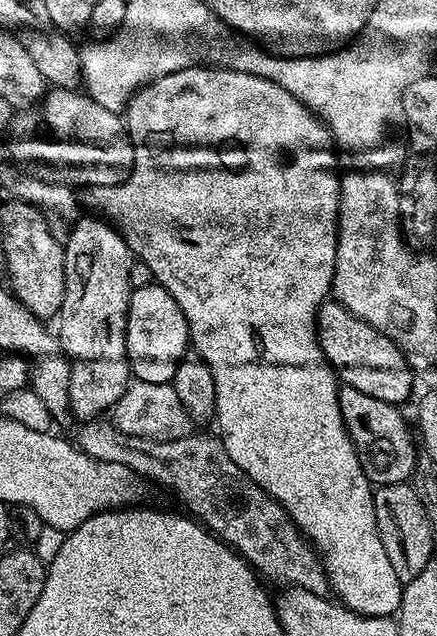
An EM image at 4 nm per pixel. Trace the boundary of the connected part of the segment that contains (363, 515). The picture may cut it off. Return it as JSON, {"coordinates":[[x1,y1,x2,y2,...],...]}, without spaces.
{"coordinates":[[192,66,171,72,147,83,142,90,135,91,127,107,127,129,133,145,132,170,119,186,94,186,91,192,82,193,80,205,89,209,86,211,96,212,110,226,120,230,134,259,145,262,147,268,151,268,154,283,167,288,167,292,175,296,179,308,183,308,183,316,189,325,192,353,202,358,207,368,211,368,211,377,215,379,216,433,225,445,227,456,239,464,246,478,263,488,267,496,275,499,289,513,289,519,301,529,301,533,317,551,321,565,325,568,325,577,329,579,329,590,336,595,341,605,356,614,380,618,396,615,403,584,399,576,395,576,391,560,387,560,383,540,379,540,373,507,374,487,359,464,359,456,343,424,337,399,337,376,325,361,317,339,317,308,330,297,333,289,337,215,341,212,341,179,338,171,333,171,337,166,337,158,333,155,335,143,329,127,305,103,295,100,291,92,279,88,279,84,271,84,261,76,247,76,247,72,220,70,218,66]]}

